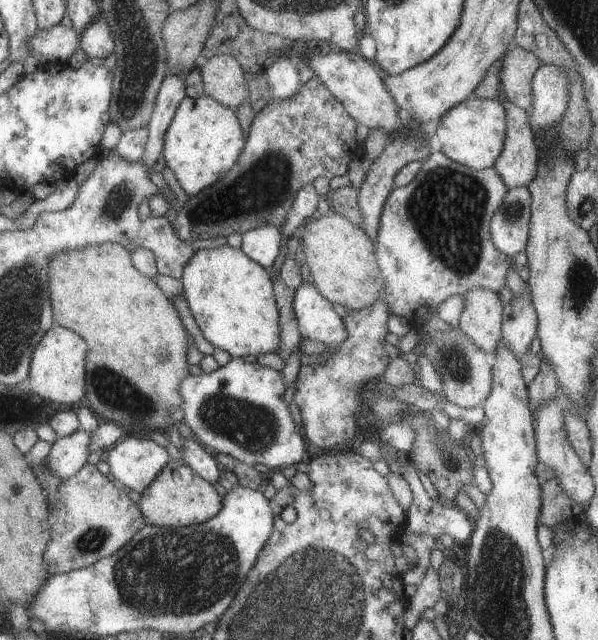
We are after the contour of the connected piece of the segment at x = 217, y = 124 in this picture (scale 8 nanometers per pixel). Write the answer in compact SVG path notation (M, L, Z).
M207 94L199 98L185 97L163 136L163 158L186 194L195 195L231 170L245 142L236 111Z

